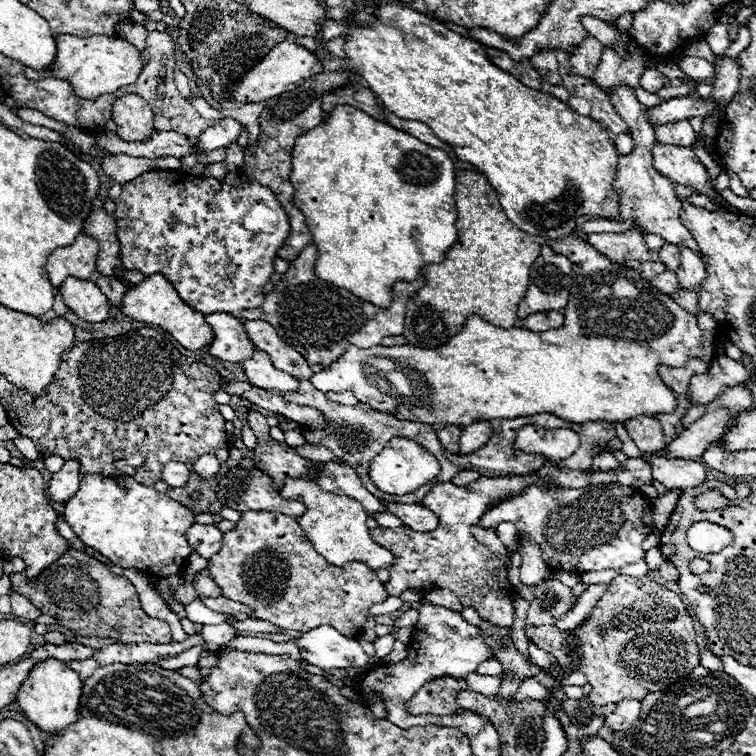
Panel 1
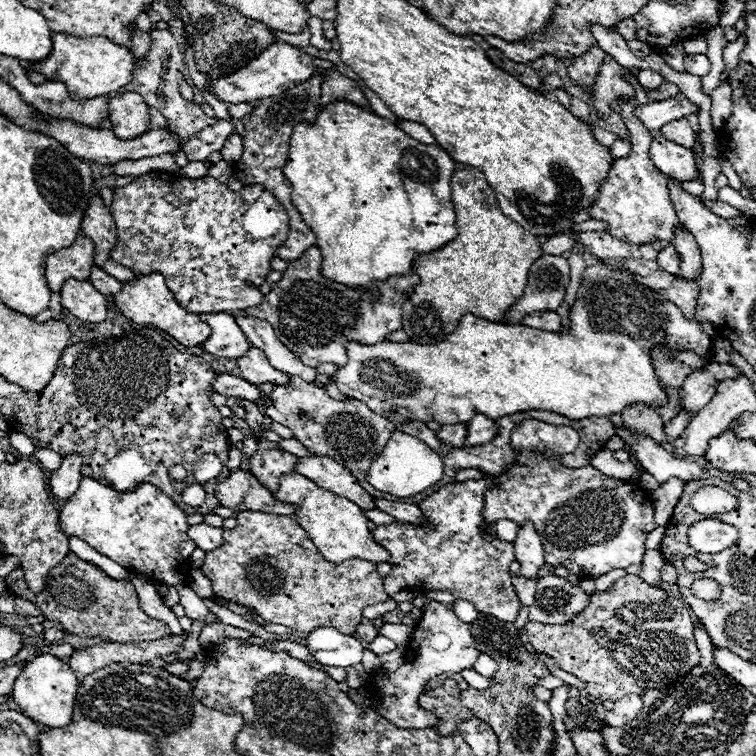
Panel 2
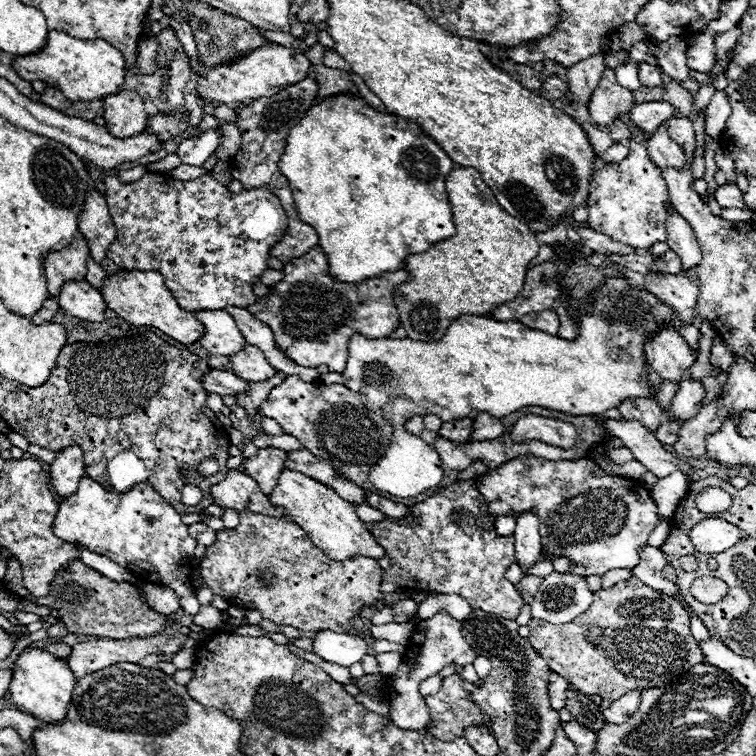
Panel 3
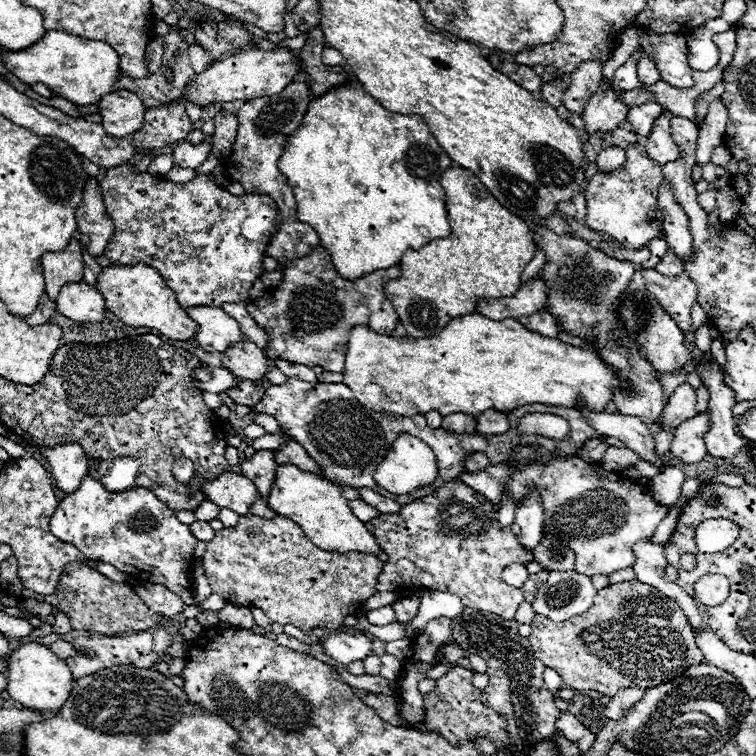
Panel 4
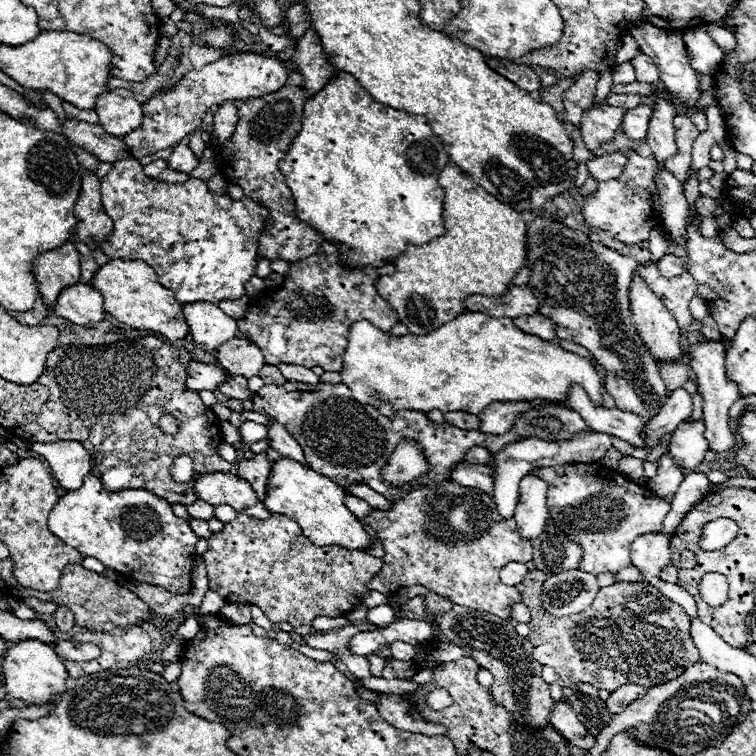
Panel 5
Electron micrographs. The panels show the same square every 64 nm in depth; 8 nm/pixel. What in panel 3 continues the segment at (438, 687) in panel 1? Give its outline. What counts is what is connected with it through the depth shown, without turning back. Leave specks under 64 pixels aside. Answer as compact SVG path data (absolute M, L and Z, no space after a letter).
M458 674L446 676L440 690L424 696L424 702L432 716L428 730L434 736L440 736L440 740L454 740L456 736L462 736L464 728L470 724L490 726L488 716L470 702L470 692L462 688L462 678Z

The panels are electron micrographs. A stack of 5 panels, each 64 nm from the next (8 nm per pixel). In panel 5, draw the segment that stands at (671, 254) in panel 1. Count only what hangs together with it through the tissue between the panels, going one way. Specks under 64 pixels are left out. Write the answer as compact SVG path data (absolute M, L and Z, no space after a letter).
M666 254L660 262L658 262L658 268L664 276L680 276L680 272L684 272L686 264L682 258L674 256L674 254Z

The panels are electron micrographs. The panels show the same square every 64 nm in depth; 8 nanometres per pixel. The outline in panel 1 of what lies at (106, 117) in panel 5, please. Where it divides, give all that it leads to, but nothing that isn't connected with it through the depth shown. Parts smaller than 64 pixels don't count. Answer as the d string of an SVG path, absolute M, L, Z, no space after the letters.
M124 94L112 106L112 120L116 122L116 134L126 142L150 140L154 128L154 112L144 98L136 94Z

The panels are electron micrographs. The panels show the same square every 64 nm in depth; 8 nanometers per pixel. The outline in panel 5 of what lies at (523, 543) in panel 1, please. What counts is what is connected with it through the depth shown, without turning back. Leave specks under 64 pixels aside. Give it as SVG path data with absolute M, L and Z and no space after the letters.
M526 474L520 480L520 500L518 508L514 512L514 520L518 526L520 536L526 536L528 542L538 538L544 532L544 524L548 518L548 508L546 508L546 492L548 484L544 480Z

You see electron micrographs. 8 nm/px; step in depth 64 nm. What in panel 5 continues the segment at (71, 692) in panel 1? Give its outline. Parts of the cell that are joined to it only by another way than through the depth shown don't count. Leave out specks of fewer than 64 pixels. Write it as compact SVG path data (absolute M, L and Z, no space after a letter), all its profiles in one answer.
M22 640L6 650L2 662L2 678L12 698L24 700L28 704L44 704L44 702L56 704L58 696L66 692L68 670L52 646L40 640Z

